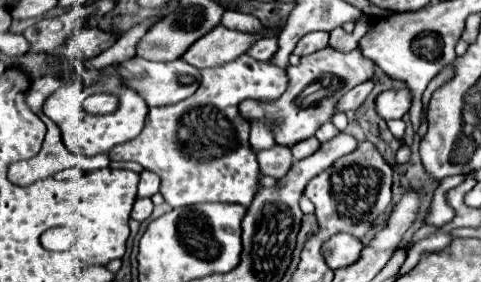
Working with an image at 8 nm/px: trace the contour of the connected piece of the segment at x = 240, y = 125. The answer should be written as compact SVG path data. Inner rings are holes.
M243 54L225 66L201 70L201 76L201 86L193 96L171 106L151 108L143 132L131 142L115 146L109 158L133 160L157 172L161 176L159 192L171 208L203 202L249 206L259 190L261 172L257 156L249 146L249 124L237 106L245 98L279 98L287 88L285 70ZM185 114L187 126L183 124ZM179 130L183 130L183 142Z

